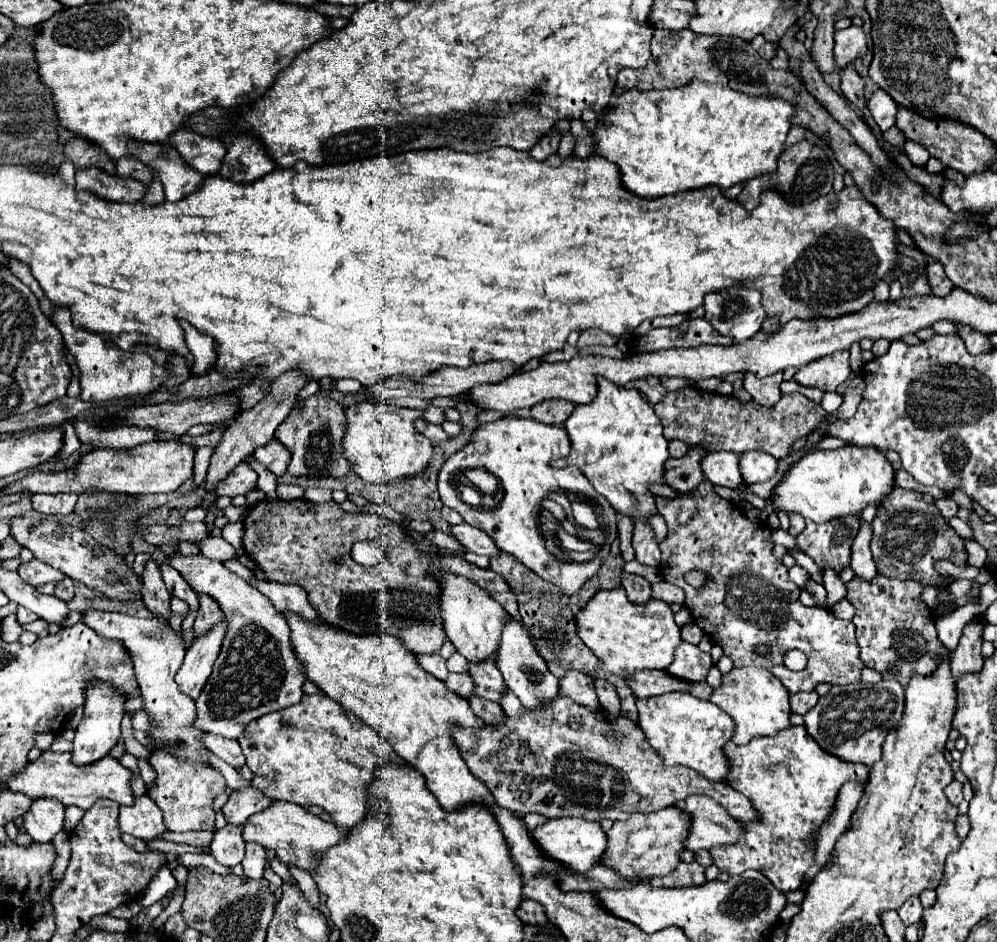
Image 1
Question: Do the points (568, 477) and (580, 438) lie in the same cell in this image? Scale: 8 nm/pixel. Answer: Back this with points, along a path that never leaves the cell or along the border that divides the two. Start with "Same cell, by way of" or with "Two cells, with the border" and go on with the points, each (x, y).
Two cells, with the border (563, 426), (571, 441), (571, 451), (566, 458), (558, 459), (552, 465), (556, 469), (564, 467), (579, 468), (594, 488)

